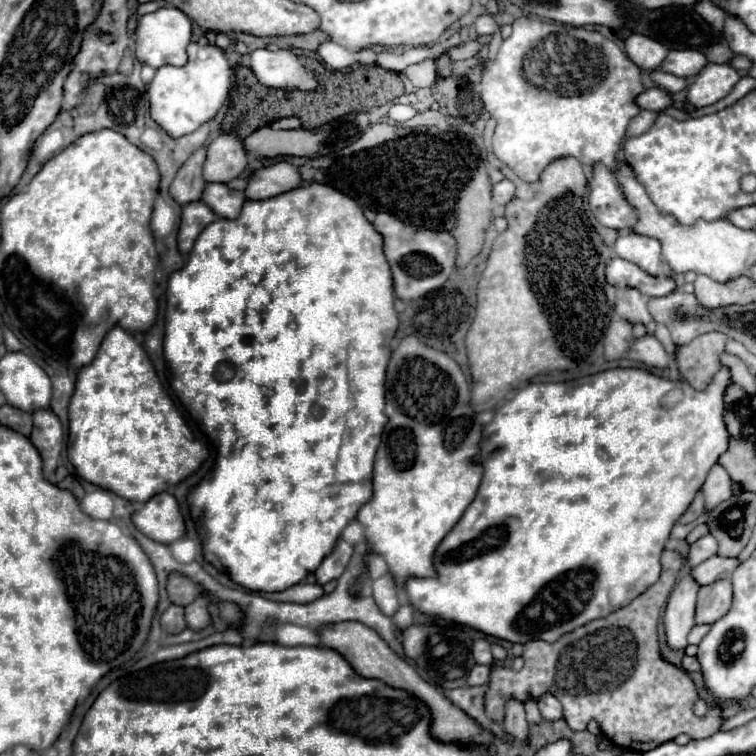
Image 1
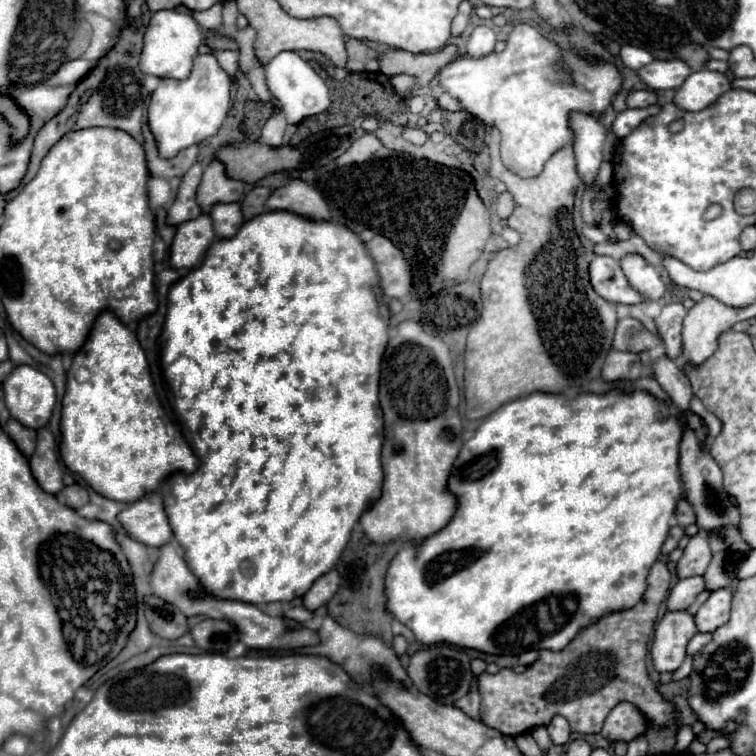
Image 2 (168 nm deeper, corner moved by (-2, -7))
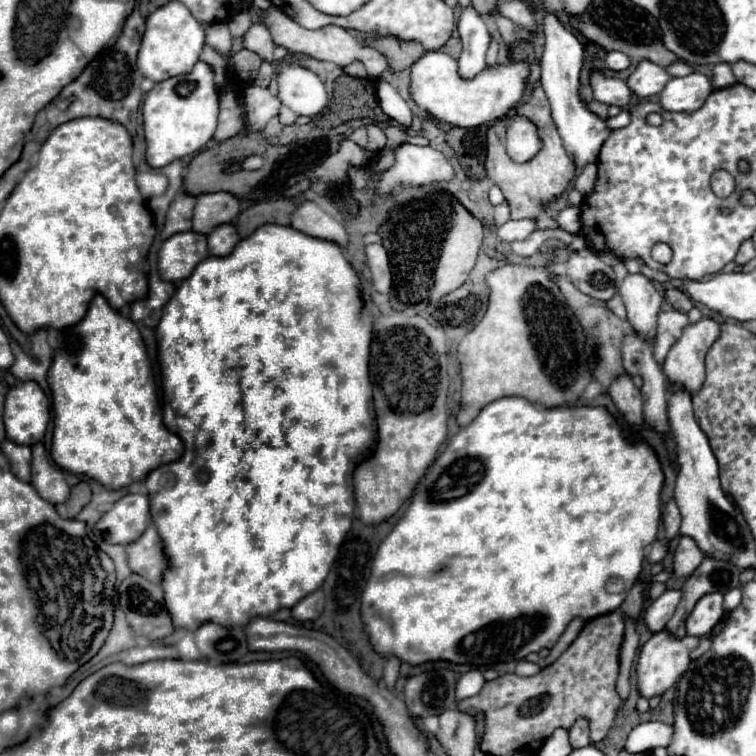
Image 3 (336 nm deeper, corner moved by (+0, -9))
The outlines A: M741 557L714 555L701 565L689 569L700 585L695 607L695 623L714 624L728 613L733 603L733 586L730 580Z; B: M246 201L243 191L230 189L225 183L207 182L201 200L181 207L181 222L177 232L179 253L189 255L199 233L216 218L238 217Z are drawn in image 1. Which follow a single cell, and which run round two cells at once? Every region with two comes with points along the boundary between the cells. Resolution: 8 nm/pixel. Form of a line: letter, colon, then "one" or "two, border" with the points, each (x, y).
A: two, border (729, 579), (716, 580), (700, 586)
B: two, border (201, 201), (204, 201), (217, 217)

